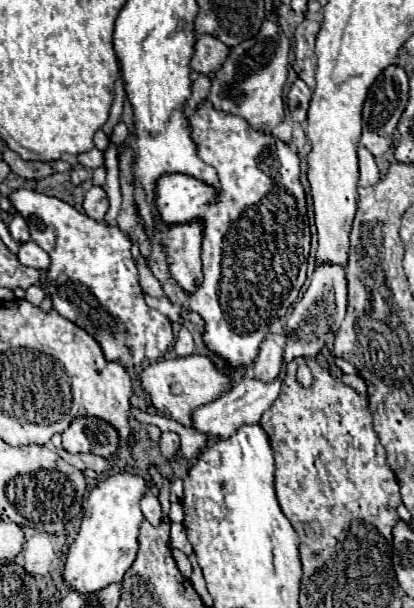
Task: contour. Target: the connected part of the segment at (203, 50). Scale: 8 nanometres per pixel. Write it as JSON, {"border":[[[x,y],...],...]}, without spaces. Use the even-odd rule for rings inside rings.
{"border":[[[198,35],[194,57],[192,57],[192,69],[200,75],[206,75],[208,79],[214,77],[214,73],[224,65],[230,49],[222,45],[216,37],[210,35]]]}

